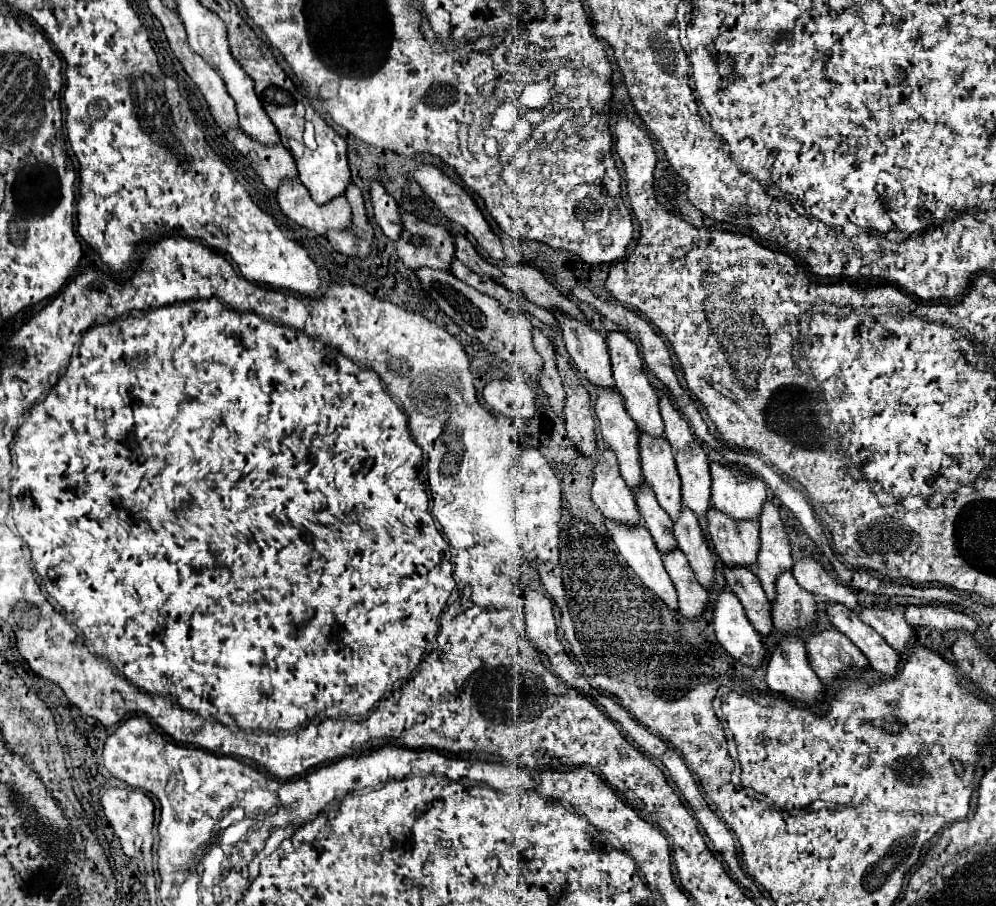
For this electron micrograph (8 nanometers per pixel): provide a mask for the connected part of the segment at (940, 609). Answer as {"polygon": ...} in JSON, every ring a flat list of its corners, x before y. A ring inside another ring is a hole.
{"polygon":[[925,604,925,606,905,606,905,620,911,626,927,626,935,630,963,630,963,632,975,632,977,622,957,610,951,610,943,604]]}

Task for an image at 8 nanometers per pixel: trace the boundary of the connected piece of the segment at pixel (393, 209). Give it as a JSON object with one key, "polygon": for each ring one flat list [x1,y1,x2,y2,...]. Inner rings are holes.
{"polygon":[[379,180,369,182,371,188,371,200,373,200,373,216,383,234,391,240,397,240,401,228,399,228,399,206,393,196,385,192]]}

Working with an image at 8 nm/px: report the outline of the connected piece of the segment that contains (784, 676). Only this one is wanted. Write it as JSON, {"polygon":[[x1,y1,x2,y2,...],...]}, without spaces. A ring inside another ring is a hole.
{"polygon":[[785,636,771,652,767,684,773,692,799,698,807,704,815,704,825,694,825,686,813,670,809,670,803,640,797,636]]}

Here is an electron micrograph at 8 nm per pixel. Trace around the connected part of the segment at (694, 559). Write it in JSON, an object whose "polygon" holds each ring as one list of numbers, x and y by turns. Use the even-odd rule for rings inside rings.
{"polygon":[[685,504,681,506,681,514,673,524,673,536,677,540,677,548,687,556,687,560,689,560,697,580,703,584,703,588,711,586,713,556,705,542,697,516]]}

